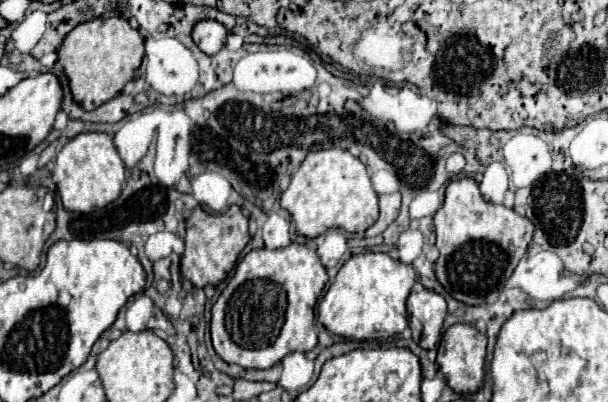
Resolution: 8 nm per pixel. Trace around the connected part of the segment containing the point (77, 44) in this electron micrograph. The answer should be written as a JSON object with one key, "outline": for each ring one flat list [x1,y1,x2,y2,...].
{"outline":[[122,16,94,18,76,26,58,48,58,62,62,64,74,100,84,110,94,110,112,100,134,78,144,56,144,38]]}

